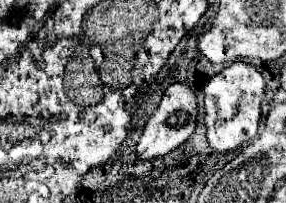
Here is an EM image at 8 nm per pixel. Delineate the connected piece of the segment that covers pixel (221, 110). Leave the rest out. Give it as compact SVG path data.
M237 61L233 67L223 69L217 77L211 77L203 87L205 93L205 125L207 141L217 151L237 149L257 135L261 119L261 101L265 91L265 77L251 63Z

